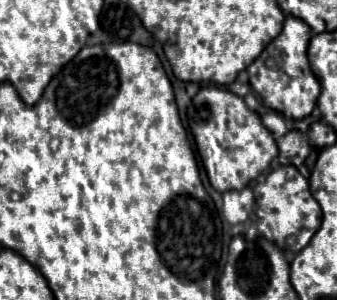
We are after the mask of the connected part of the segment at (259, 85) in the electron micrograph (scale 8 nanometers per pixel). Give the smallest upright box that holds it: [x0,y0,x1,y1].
[246,16,320,120]

